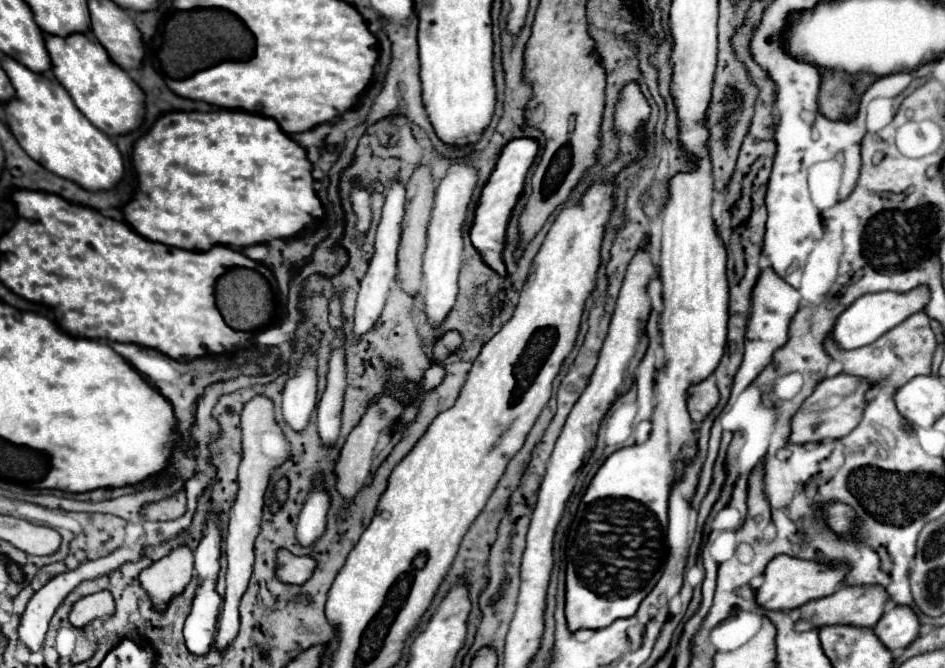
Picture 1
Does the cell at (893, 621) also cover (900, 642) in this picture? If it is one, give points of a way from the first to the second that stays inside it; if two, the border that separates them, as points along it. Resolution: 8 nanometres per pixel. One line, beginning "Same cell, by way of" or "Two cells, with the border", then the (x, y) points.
Same cell, by way of (891, 633)

